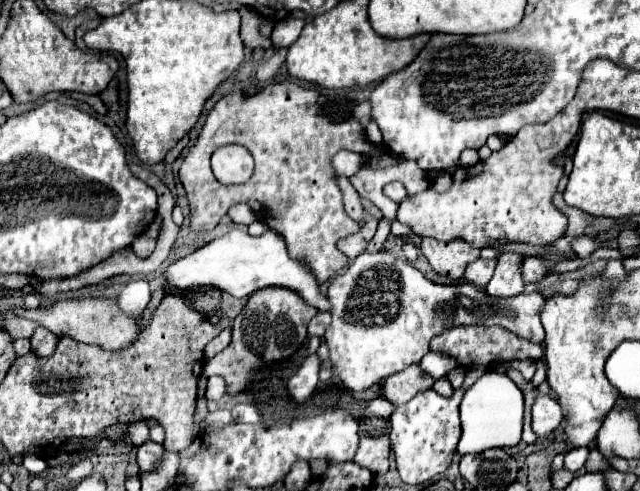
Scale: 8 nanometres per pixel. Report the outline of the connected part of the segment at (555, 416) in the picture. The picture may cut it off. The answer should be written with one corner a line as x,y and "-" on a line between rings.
517,374
517,384
521,386
523,394
529,394
529,392
535,394
535,402
531,406
531,428
537,434
539,440
545,440
553,430
557,430
557,426
563,420
561,406
549,394
541,394
537,390
537,386
531,384
531,380
525,380
521,384
521,376
519,374

